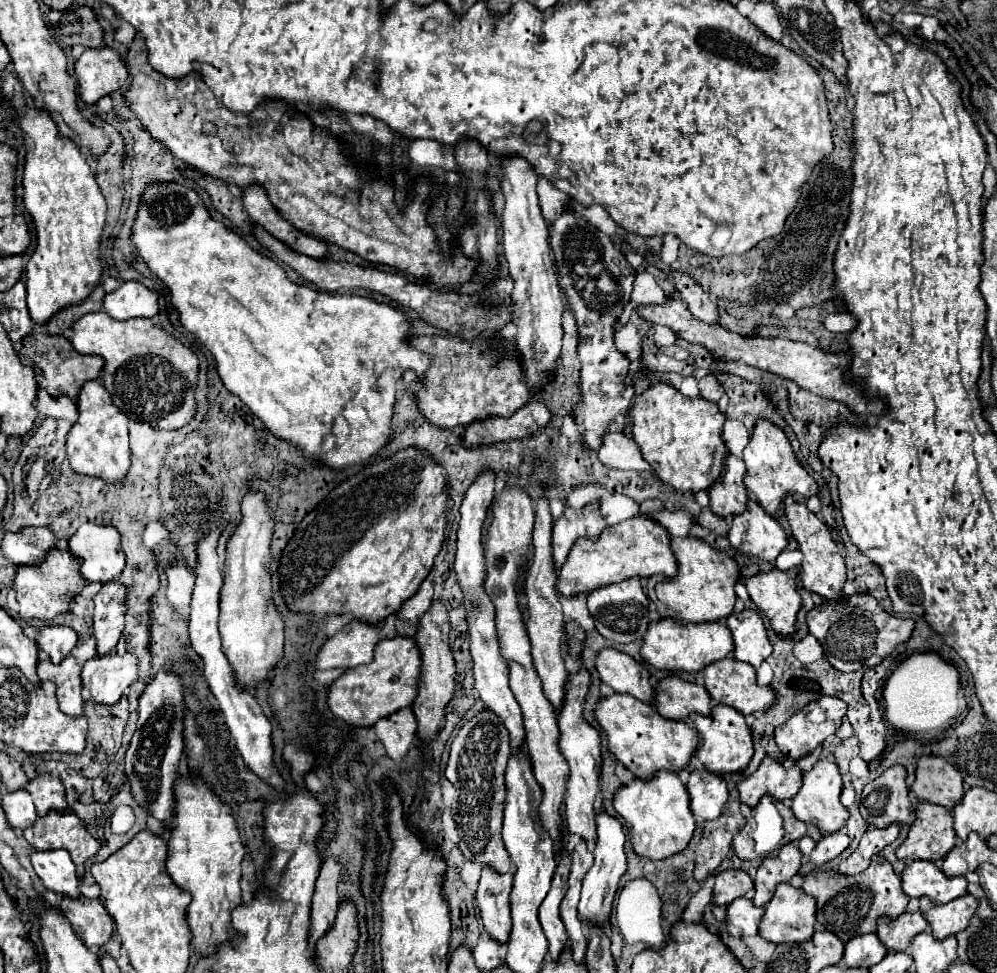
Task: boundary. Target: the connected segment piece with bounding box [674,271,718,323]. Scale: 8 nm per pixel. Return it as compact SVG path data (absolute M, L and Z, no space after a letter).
M674 273L674 287L680 293L680 297L688 303L690 313L704 321L704 323L716 323L718 321L718 309L710 301L708 293L686 273Z

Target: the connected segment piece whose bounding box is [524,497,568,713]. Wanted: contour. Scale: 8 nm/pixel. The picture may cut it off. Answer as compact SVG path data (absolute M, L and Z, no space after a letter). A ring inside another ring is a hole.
M542 497L536 503L536 523L534 523L534 557L530 571L526 575L526 597L528 597L528 619L526 619L526 631L530 637L532 645L532 657L534 657L534 667L538 671L538 677L542 679L542 689L548 701L552 703L554 711L558 713L562 703L564 703L564 685L566 685L566 669L564 669L564 655L562 655L562 637L564 637L564 627L562 627L562 605L556 593L556 581L558 573L554 571L554 559L550 551L550 539L552 539L552 515L548 507L548 499Z

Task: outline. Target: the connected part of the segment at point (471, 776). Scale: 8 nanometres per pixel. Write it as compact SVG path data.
M482 711L458 731L446 767L446 779L456 787L452 817L460 833L458 847L468 861L486 865L496 873L508 873L512 869L510 855L500 835L506 805L504 771L510 755L512 751L504 723L500 723L500 719L492 711Z

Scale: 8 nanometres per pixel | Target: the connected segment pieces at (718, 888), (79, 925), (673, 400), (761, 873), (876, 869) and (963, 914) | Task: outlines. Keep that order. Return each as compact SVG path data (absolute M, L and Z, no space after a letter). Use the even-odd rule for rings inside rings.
M728 869L728 871L722 871L716 875L712 899L718 905L726 905L738 897L744 897L750 889L752 889L752 879L746 871Z
M80 895L78 899L62 899L60 911L72 923L78 937L82 937L86 947L100 947L104 945L112 931L114 921L100 899L88 899Z
M666 383L648 387L634 399L630 411L632 437L640 445L644 459L656 471L656 475L678 491L700 491L712 485L708 473L718 453L726 457L722 441L722 425L726 417L718 411L718 405L702 397L684 397L678 389Z
M796 843L782 847L776 857L764 859L754 877L756 895L752 903L758 907L764 907L774 895L774 887L778 883L790 883L790 877L798 873L800 865L802 865L802 853L796 847Z
M874 855L870 859L870 867L854 877L846 877L842 873L832 871L812 871L804 875L802 891L816 899L816 923L818 929L830 931L838 935L844 943L854 935L876 933L876 921L882 915L898 917L906 911L908 897L902 893L902 881L894 873L892 865L882 857Z
M972 895L958 897L946 905L932 903L928 897L920 897L920 911L932 927L932 935L936 939L944 939L948 935L956 935L970 925L972 915L976 913L978 901Z

